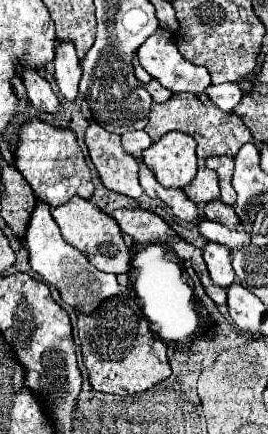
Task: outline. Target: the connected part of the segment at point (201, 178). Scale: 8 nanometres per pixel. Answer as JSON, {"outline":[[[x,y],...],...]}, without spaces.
{"outline":[[[200,165],[192,183],[188,187],[184,187],[184,193],[194,203],[208,203],[208,201],[218,199],[218,195],[220,195],[218,175],[212,169],[208,169],[206,165]]]}

